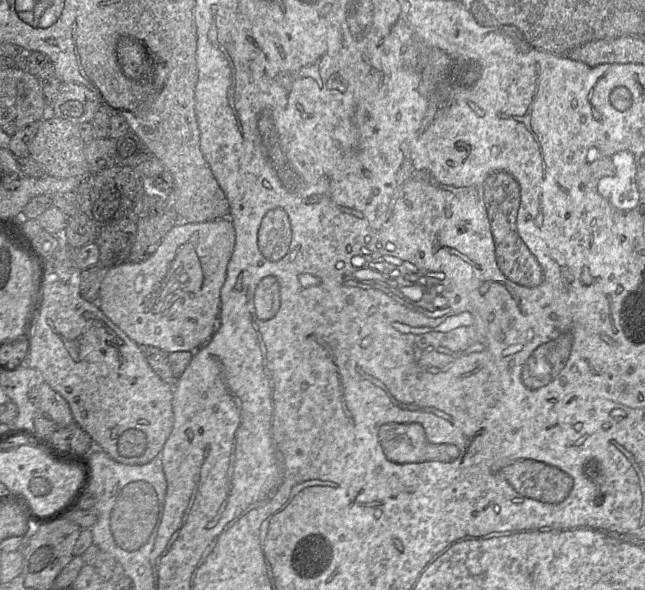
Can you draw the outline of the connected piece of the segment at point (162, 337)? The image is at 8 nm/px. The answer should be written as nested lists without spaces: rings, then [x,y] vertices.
[[[229,217],[199,223],[178,221],[147,260],[140,263],[126,261],[105,269],[97,304],[139,346],[157,347],[167,354],[180,351],[194,354],[216,331],[220,292],[226,280],[227,265],[234,245],[235,229]]]

